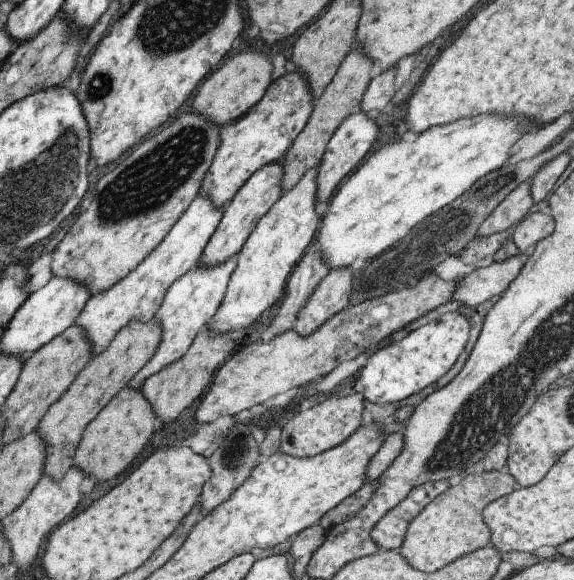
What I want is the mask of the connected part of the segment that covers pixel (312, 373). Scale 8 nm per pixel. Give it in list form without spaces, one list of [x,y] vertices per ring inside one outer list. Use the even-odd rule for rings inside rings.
[[[431,271],[417,277],[411,287],[363,299],[355,306],[346,306],[308,337],[298,337],[290,328],[269,341],[257,340],[244,346],[214,371],[208,389],[199,399],[194,418],[201,424],[210,423],[218,417],[246,411],[272,395],[280,395],[288,389],[304,387],[306,383],[320,380],[334,367],[340,367],[344,360],[356,359],[361,352],[374,352],[396,329],[450,302],[456,285],[458,281],[442,281]]]

